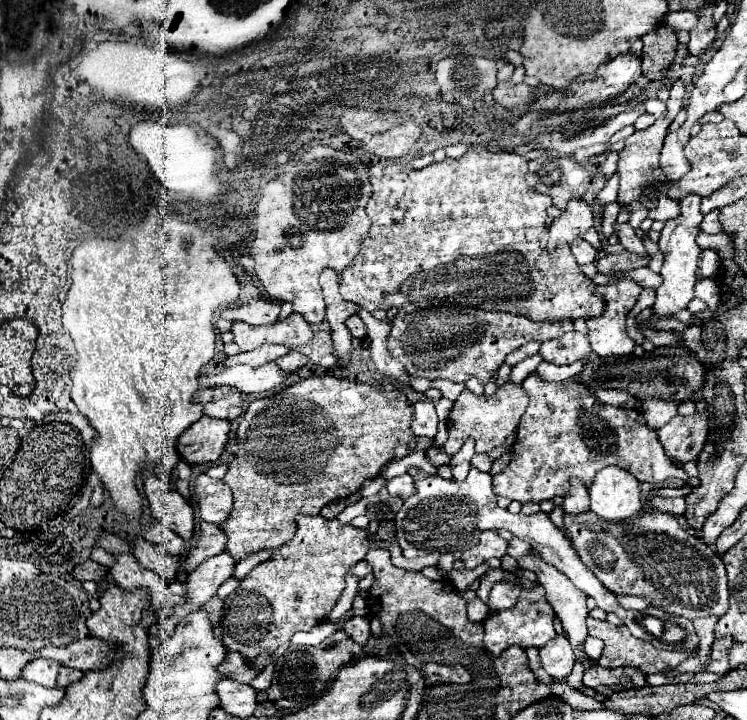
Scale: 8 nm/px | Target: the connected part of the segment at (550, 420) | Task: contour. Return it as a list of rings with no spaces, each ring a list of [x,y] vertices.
[[[531,373],[521,387],[529,395],[529,405],[517,427],[513,461],[505,471],[493,475],[495,495],[519,503],[539,503],[565,495],[571,487],[571,479],[581,479],[583,485],[589,487],[595,473],[609,465],[619,465],[631,471],[637,481],[655,485],[667,479],[687,477],[683,469],[671,463],[657,433],[647,427],[643,415],[637,415],[635,409],[599,403],[589,391],[589,385],[577,381],[577,377],[561,383],[547,383],[537,373]]]

